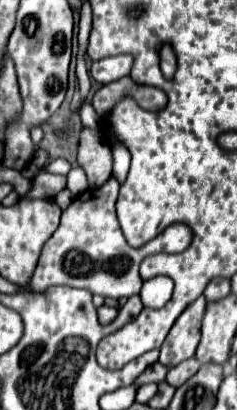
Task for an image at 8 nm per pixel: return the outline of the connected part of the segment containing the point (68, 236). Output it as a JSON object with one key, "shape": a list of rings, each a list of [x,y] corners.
{"shape":[[[111,177],[103,187],[87,189],[73,199],[69,209],[61,215],[59,229],[45,243],[39,265],[31,279],[33,291],[45,291],[51,285],[69,285],[87,289],[93,295],[123,299],[139,293],[139,263],[153,253],[181,253],[191,243],[191,229],[183,223],[169,225],[161,235],[157,235],[141,249],[129,247],[117,221],[115,203],[119,195],[119,185]]]}

